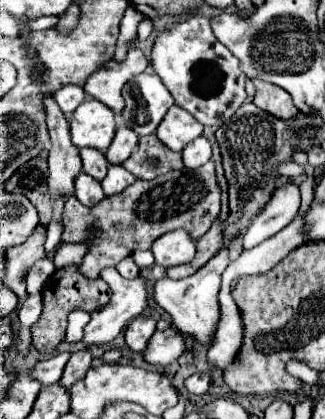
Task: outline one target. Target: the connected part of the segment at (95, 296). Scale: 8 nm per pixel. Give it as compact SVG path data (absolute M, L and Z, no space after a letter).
M65 267L65 269L57 269L45 283L43 287L43 315L41 319L31 327L33 333L33 347L43 353L43 355L51 355L59 343L65 339L65 329L67 329L67 315L75 309L81 307L103 307L107 301L111 299L111 289L107 287L107 283L103 283L103 279L87 279L83 277L77 267Z

